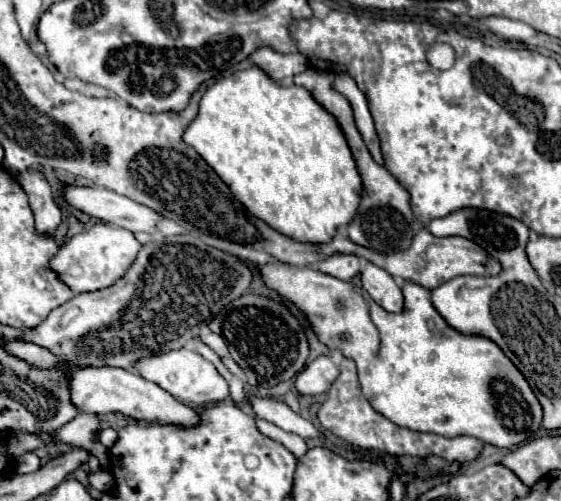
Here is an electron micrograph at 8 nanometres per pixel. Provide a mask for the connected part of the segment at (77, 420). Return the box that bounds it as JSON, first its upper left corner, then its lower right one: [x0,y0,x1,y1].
[57,412,109,468]

